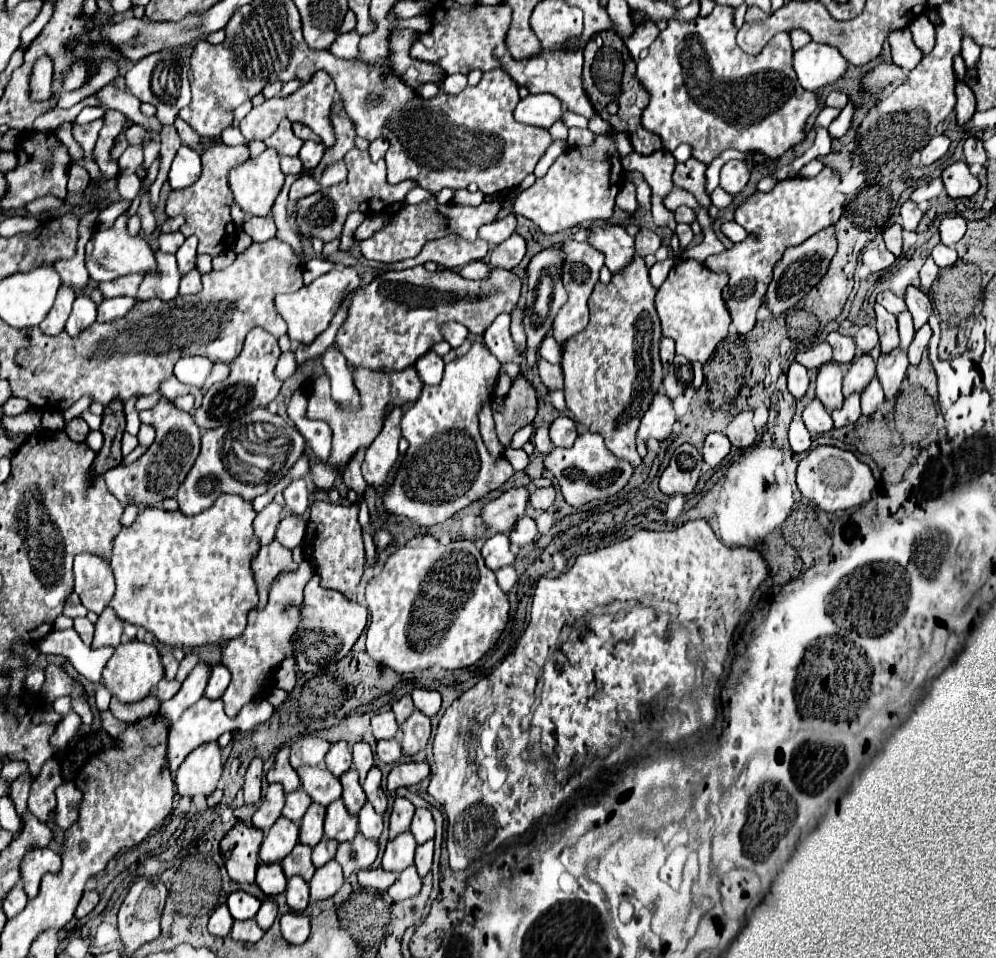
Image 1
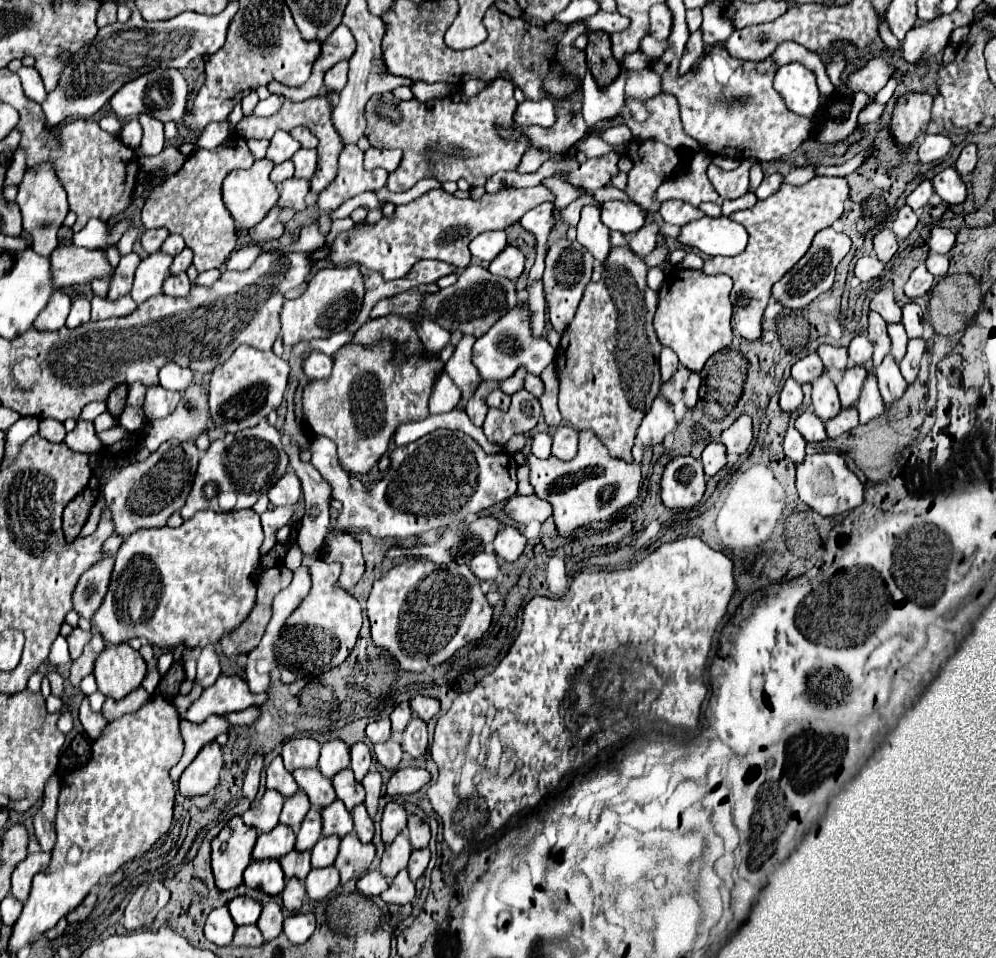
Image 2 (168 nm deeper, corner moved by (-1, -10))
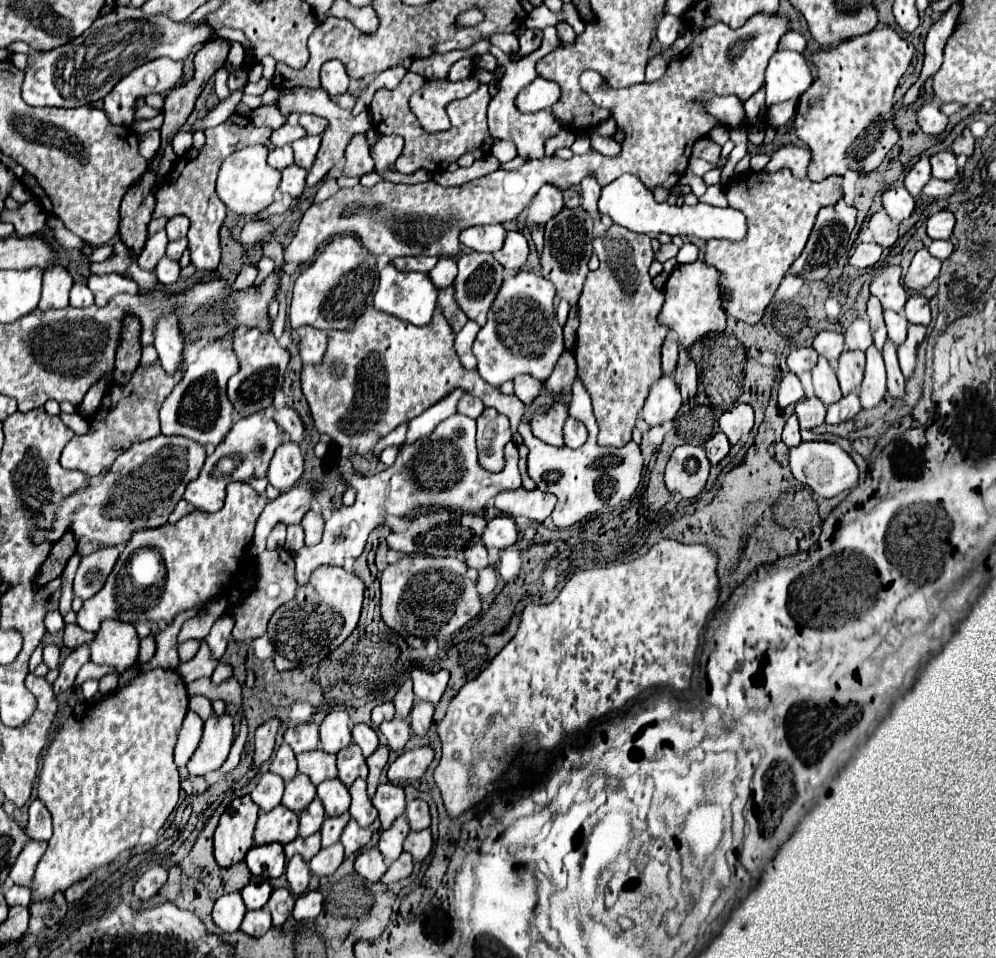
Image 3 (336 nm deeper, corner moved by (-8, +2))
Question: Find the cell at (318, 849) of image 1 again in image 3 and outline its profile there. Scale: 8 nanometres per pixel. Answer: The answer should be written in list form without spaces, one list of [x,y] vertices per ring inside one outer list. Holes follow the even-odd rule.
[[[348,812],[324,820],[324,824],[322,824],[322,828],[320,828],[322,846],[324,846],[324,848],[326,848],[326,846],[332,846],[332,844],[336,844],[336,842],[340,840],[340,834],[342,834],[344,826],[348,824],[348,820],[350,820],[350,814],[348,814]]]

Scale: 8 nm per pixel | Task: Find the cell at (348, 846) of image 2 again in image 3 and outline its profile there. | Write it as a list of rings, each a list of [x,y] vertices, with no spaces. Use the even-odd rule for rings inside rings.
[[[350,820],[340,838],[340,842],[346,850],[346,856],[352,856],[352,854],[360,852],[362,848],[366,848],[370,842],[370,836],[372,836],[372,828],[360,828],[356,824],[356,820]]]

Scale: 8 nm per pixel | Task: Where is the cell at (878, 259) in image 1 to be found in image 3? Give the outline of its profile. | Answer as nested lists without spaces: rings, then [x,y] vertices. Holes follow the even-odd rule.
[[[860,242],[854,248],[854,254],[850,256],[848,264],[852,264],[854,268],[868,268],[880,260],[880,254],[882,254],[882,248],[876,242]]]

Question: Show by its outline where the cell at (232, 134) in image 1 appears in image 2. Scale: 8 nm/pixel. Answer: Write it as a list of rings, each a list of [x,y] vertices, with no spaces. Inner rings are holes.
[[[213,122],[201,132],[201,136],[197,140],[197,146],[199,148],[207,148],[207,150],[219,148],[229,138],[231,132],[233,132],[233,126],[229,122],[221,122],[221,124]]]

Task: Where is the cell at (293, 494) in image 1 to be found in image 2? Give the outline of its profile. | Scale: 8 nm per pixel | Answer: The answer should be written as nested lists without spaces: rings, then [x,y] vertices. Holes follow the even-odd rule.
[[[289,468],[287,474],[267,492],[271,504],[275,506],[293,506],[301,498],[301,482],[297,480],[297,474]]]

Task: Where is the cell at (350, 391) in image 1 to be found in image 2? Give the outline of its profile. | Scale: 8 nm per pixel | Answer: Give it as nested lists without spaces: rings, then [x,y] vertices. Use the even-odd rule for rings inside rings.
[[[311,352],[309,358],[303,362],[303,370],[309,376],[309,380],[325,380],[333,372],[333,358],[323,352]]]

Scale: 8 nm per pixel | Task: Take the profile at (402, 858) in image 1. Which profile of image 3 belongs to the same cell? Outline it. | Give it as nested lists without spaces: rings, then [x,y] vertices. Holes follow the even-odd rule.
[[[398,816],[398,820],[392,822],[392,828],[380,832],[378,848],[380,848],[386,864],[392,864],[402,854],[402,842],[408,836],[408,832],[410,832],[410,826],[404,816]]]

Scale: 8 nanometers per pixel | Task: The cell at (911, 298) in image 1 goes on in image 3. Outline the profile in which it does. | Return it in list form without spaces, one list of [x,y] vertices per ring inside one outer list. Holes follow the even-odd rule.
[[[916,294],[916,296],[910,296],[908,302],[906,302],[906,308],[904,308],[904,314],[906,314],[906,320],[910,324],[922,324],[922,326],[928,326],[930,324],[930,306],[928,306],[928,298]]]

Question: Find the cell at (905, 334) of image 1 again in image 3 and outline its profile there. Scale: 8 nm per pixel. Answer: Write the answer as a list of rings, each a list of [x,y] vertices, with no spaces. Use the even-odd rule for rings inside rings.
[[[884,310],[884,322],[888,328],[888,338],[900,346],[906,340],[906,330],[908,330],[908,320],[902,314],[896,314],[892,310]]]

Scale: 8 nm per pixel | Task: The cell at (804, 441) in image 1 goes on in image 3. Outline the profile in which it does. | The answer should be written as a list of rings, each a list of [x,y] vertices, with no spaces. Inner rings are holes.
[[[792,414],[784,426],[784,432],[782,432],[782,442],[786,446],[798,446],[802,440],[800,440],[800,426],[798,426],[798,418]]]

